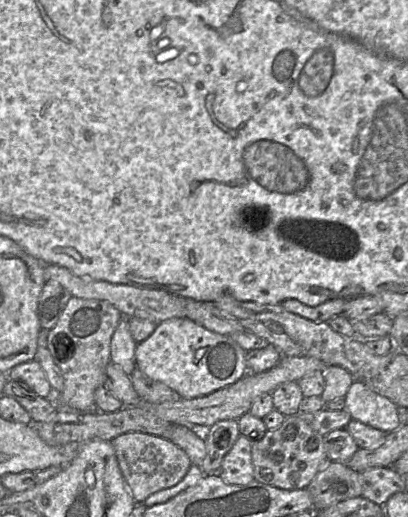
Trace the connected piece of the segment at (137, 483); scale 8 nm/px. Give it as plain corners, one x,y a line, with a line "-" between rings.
127,432
111,441
116,458
134,500
143,501
151,494
172,487
187,474
192,462
188,455
171,440
147,433

